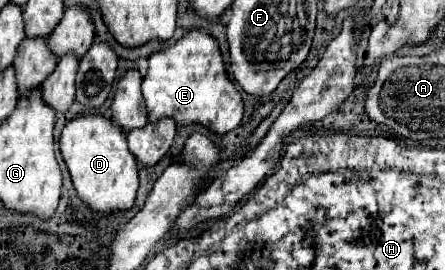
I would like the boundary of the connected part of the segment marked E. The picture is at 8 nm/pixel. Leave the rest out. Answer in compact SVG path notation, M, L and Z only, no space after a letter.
M203 29L185 31L183 37L179 37L175 43L161 45L161 49L149 57L149 71L143 79L143 97L147 101L149 121L173 117L179 125L189 125L189 123L207 125L217 135L223 135L223 133L235 129L243 117L243 101L225 71L225 63L223 63L221 51L219 51L219 41L213 35L205 33Z

